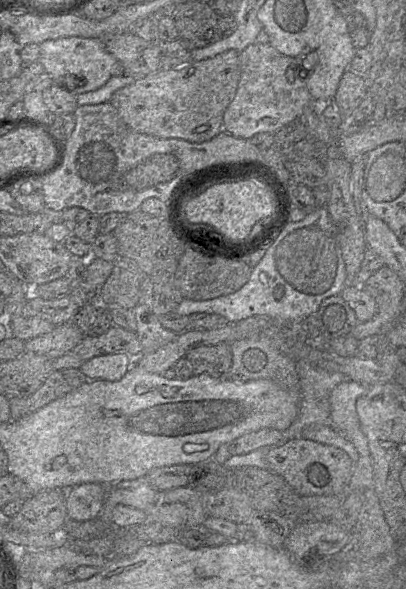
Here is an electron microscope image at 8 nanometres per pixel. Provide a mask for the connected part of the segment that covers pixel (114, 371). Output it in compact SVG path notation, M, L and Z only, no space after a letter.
M124 352L95 356L79 368L88 380L119 381L132 367L134 358Z

